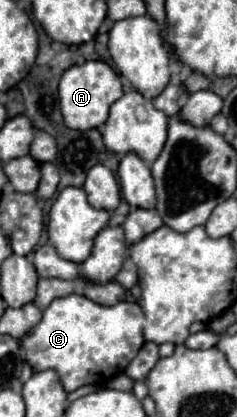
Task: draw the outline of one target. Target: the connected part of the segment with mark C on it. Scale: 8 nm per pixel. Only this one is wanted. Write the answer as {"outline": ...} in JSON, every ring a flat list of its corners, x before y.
{"outline":[[69,294,65,298,57,298,49,304,49,308,43,312,43,320,21,340,21,346,25,348,27,362,33,370,57,370,61,384,67,392,77,390,85,384,103,384,105,380,113,378,115,374,121,374,127,364,137,356,137,352,143,346,143,310,139,304,131,302,119,302,117,306,101,306,89,300,87,296]]}

